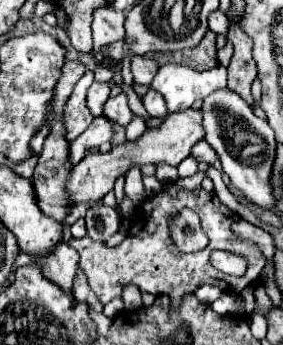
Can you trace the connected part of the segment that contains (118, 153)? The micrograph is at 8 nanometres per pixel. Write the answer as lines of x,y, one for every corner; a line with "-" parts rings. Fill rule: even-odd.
188,109
188,111
170,113
162,121
162,125
158,129
146,129
144,135
138,141
134,141
134,143
128,141
124,145
114,147
112,151
108,151
104,155
102,153
88,153
72,169
72,173
68,175
68,181
66,181
66,193
68,193
66,195
66,205
78,205
78,203
84,203
84,201
98,201
98,199
102,199
108,191
112,191
116,177
126,173
132,163
142,167
146,163
164,161
164,163
176,167
178,163
182,163
188,157
190,147
204,137
200,121
202,121
200,109

